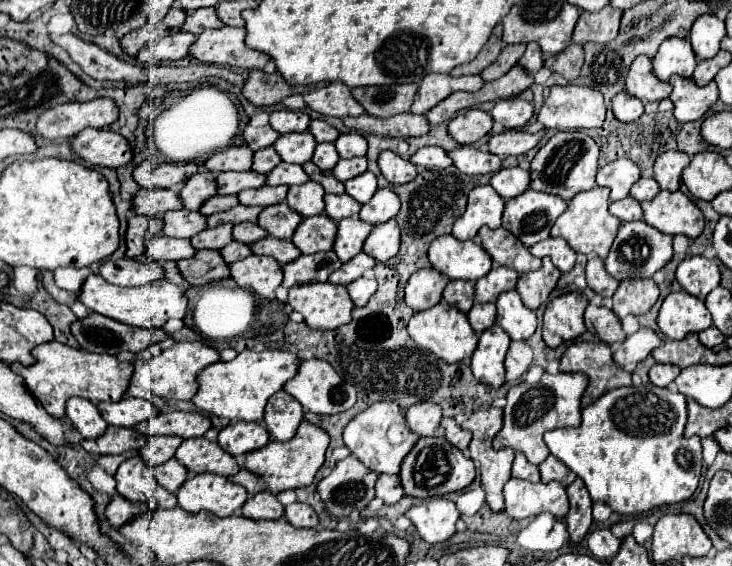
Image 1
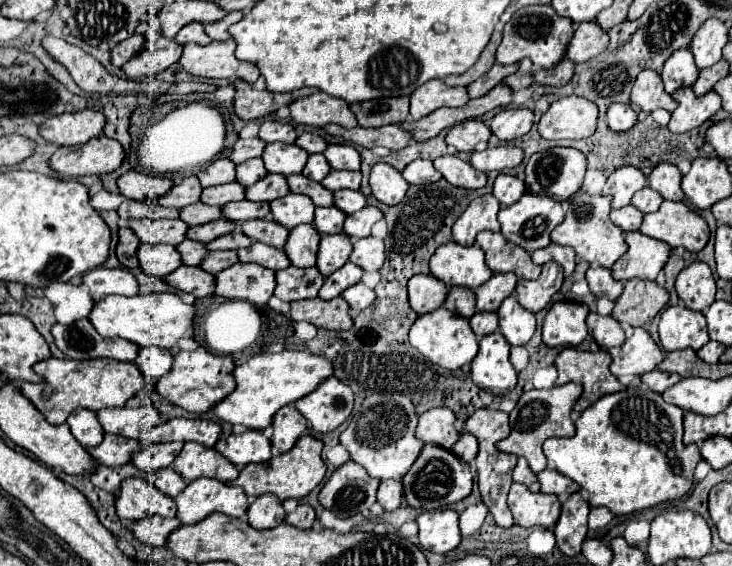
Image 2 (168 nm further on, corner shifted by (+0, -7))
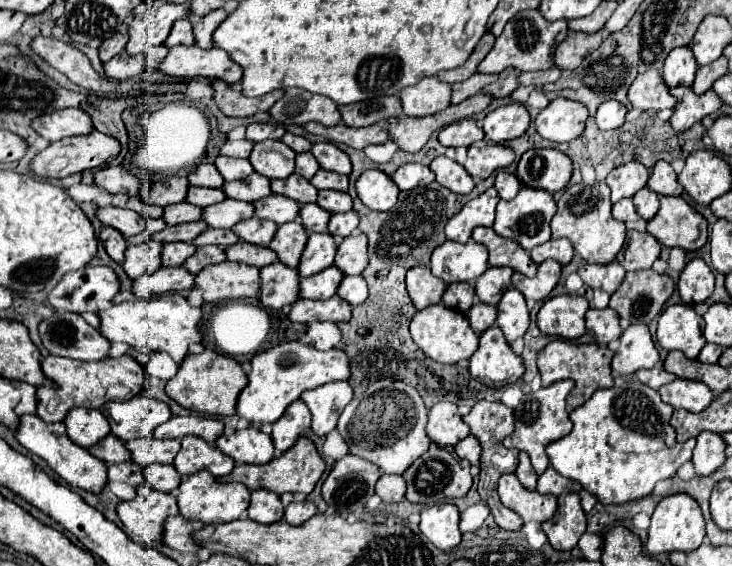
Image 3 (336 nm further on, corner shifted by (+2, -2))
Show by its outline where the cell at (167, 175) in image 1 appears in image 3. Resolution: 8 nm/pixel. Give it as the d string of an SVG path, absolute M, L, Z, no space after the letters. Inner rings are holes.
M108 166L102 170L94 172L94 186L106 190L108 194L128 194L128 196L138 196L140 190L140 180L124 170L122 166Z

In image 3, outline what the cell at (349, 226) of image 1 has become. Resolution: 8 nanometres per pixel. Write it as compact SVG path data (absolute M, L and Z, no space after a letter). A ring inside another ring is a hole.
M312 234L306 242L306 248L304 248L300 264L298 264L300 278L318 274L318 272L326 270L328 266L332 266L336 248L338 246L330 234Z

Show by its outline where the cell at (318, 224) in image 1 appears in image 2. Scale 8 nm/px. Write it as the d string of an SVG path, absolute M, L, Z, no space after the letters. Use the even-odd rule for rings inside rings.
M298 225L290 231L286 241L286 255L296 267L312 267L316 265L316 251L322 235L312 225Z

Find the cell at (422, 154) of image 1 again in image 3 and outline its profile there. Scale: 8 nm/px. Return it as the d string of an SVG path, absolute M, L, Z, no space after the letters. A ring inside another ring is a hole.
M402 164L392 174L392 180L400 186L400 190L412 190L434 182L434 172L424 164Z

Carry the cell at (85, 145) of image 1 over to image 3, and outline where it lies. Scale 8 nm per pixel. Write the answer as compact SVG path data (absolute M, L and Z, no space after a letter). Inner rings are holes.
M92 130L86 136L74 136L74 138L64 138L58 140L54 144L50 144L46 150L38 152L32 160L30 160L30 170L38 176L44 178L64 178L76 172L82 172L86 168L96 168L102 166L106 160L114 158L120 152L120 142L108 134L102 134L98 130Z

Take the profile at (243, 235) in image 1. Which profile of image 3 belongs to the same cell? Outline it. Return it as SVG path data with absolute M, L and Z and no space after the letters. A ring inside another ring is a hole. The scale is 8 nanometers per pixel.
M206 230L202 232L198 238L194 238L194 246L206 246L206 244L214 244L220 248L232 246L238 242L238 236L232 230Z

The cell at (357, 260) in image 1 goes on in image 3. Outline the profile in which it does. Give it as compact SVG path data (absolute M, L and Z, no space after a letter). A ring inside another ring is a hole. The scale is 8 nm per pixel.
M334 266L300 280L300 298L310 298L310 300L320 300L320 298L330 298L336 294L336 288L342 280L342 272L336 270Z

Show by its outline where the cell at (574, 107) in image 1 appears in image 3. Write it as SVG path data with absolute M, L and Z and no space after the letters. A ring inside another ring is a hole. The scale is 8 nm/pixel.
M556 98L536 116L534 124L542 138L552 142L570 142L584 132L586 118L588 110L580 102Z

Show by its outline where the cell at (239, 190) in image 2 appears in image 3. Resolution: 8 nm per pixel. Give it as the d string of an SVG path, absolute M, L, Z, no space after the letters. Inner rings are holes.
M190 186L188 194L186 194L186 202L194 204L194 206L200 206L200 208L206 208L210 204L218 204L222 202L226 196L224 192L218 188L196 188L196 186Z

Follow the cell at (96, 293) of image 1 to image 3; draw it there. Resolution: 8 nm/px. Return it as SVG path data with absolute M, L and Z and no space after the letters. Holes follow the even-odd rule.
M164 294L148 300L134 300L114 304L106 310L100 310L100 332L110 342L124 342L136 350L166 352L174 362L182 362L188 354L188 346L202 342L198 324L202 320L202 310L192 308L188 300L180 294Z

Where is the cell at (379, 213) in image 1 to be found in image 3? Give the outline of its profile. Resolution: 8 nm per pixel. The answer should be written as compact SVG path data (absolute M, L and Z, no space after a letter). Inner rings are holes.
M354 210L344 212L344 214L332 214L330 222L328 222L328 232L336 240L342 240L342 238L350 236L356 230L358 222L360 222L360 218L358 218L358 214Z

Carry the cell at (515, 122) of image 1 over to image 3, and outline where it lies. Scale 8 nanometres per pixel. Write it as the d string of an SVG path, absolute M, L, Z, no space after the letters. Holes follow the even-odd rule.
M514 102L514 104L500 106L500 108L492 110L484 118L482 128L494 144L502 144L506 140L514 140L514 138L522 136L526 132L528 124L530 124L528 110L522 104Z

